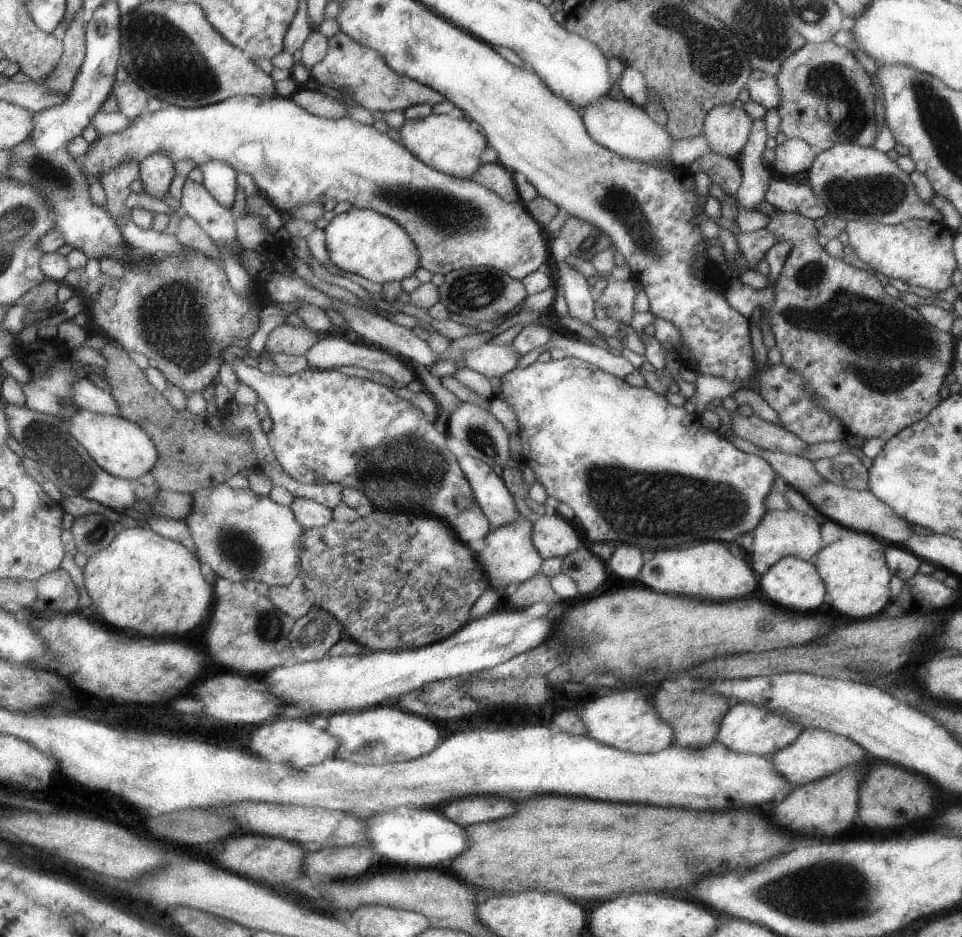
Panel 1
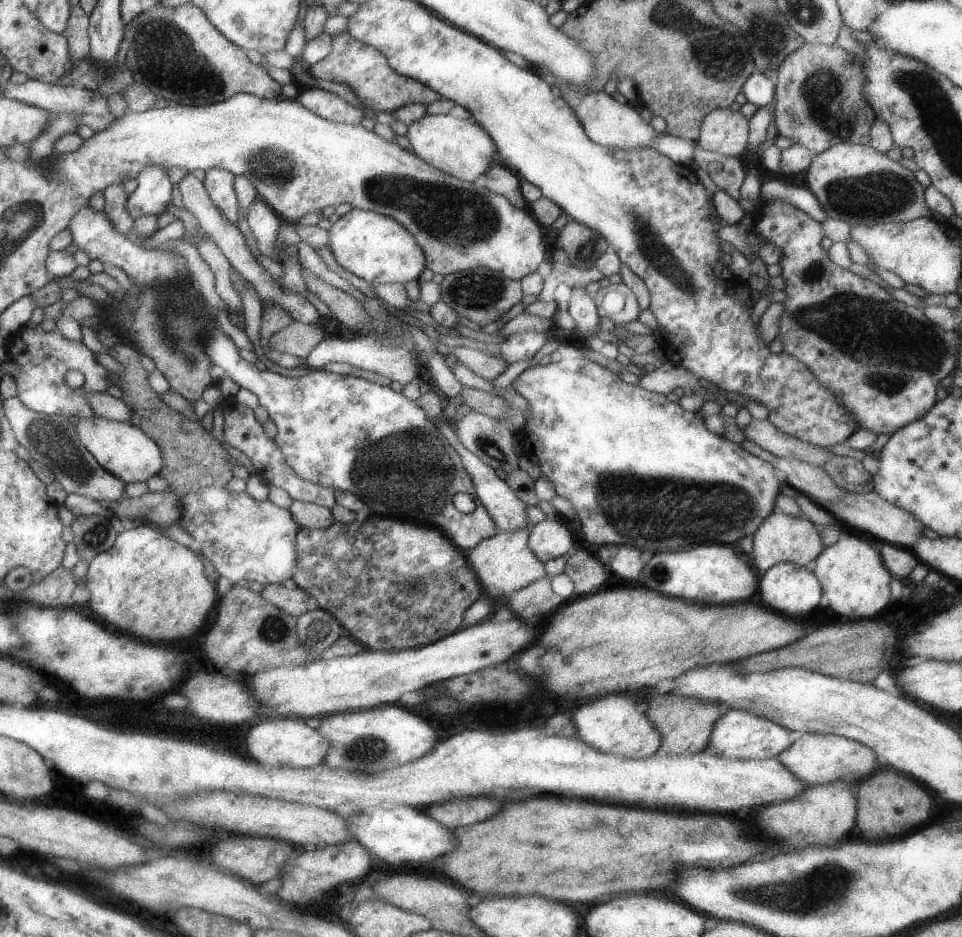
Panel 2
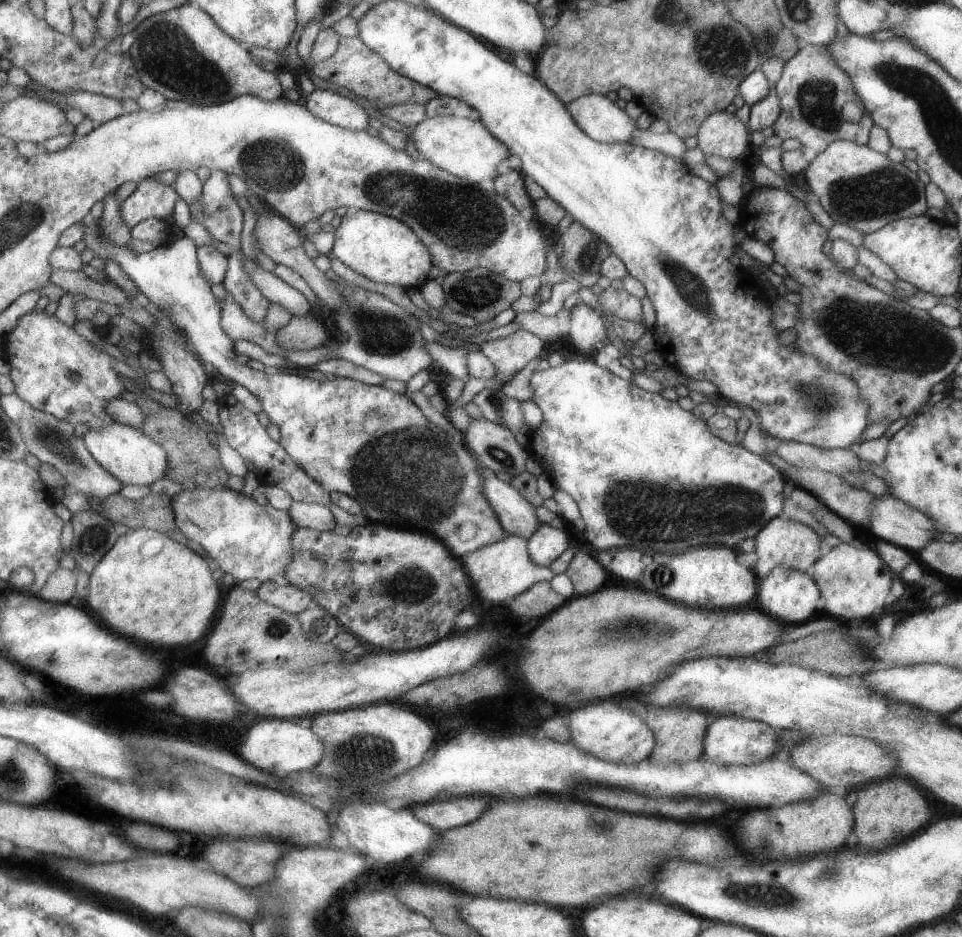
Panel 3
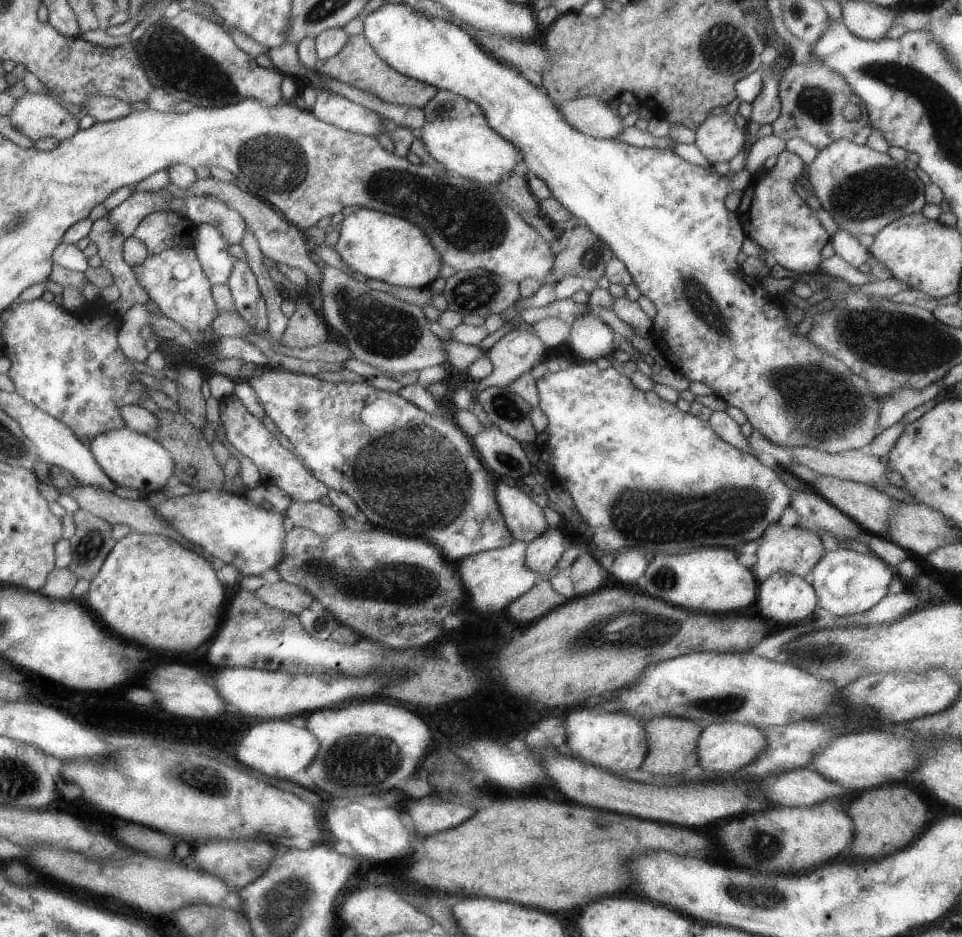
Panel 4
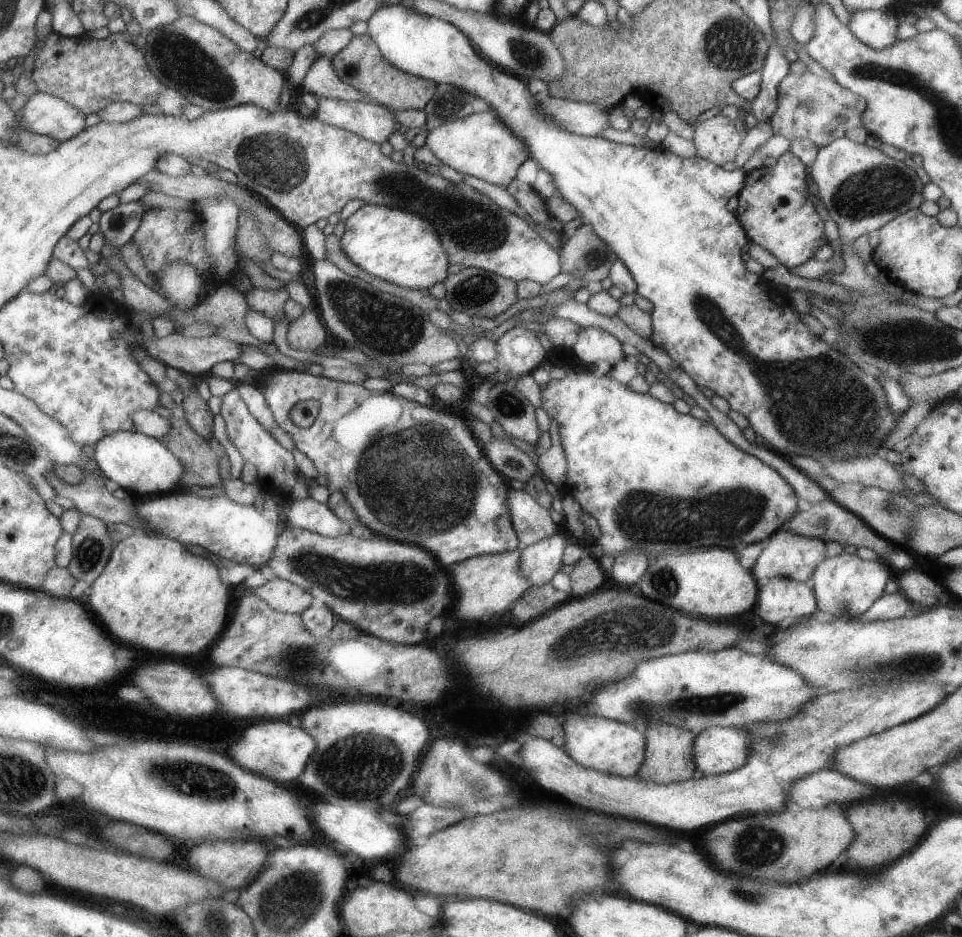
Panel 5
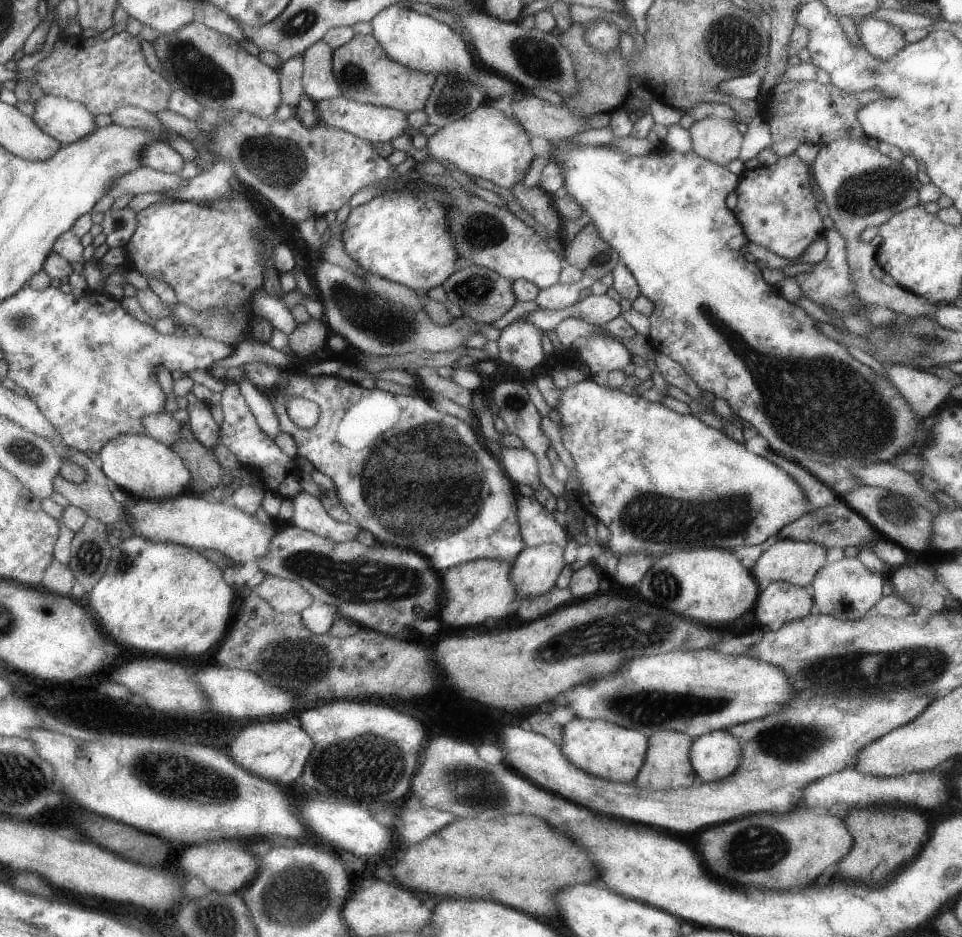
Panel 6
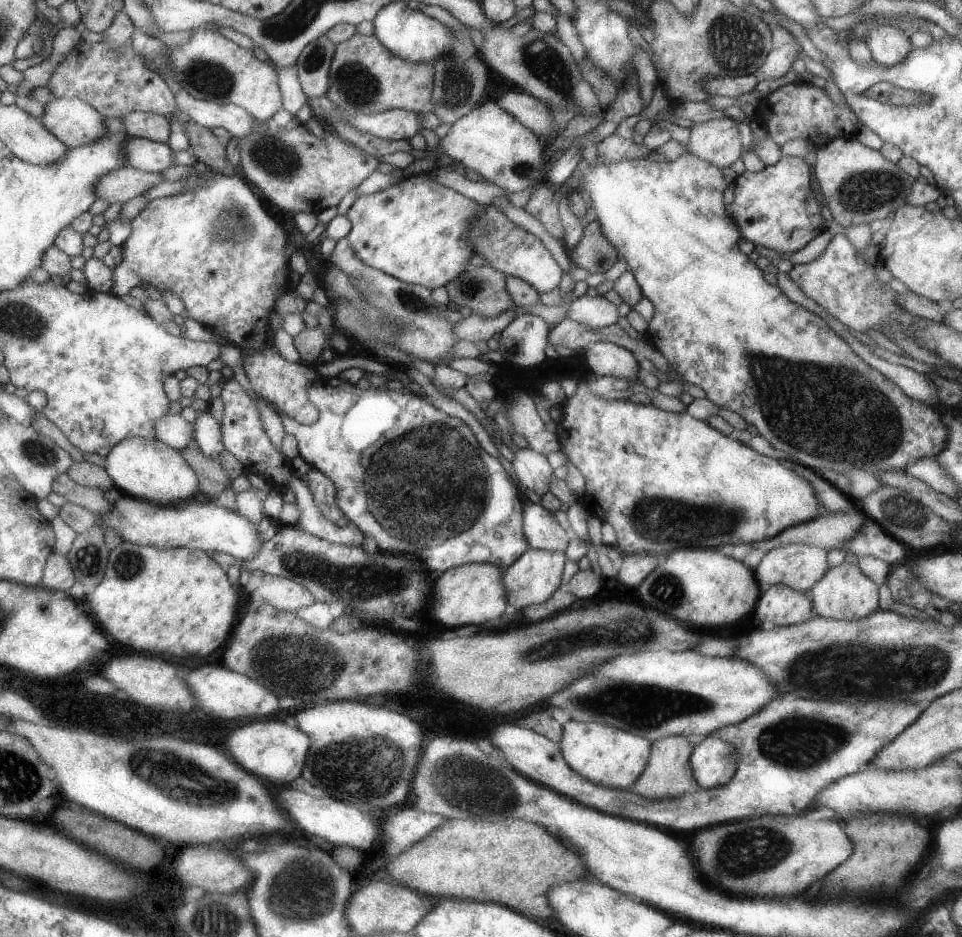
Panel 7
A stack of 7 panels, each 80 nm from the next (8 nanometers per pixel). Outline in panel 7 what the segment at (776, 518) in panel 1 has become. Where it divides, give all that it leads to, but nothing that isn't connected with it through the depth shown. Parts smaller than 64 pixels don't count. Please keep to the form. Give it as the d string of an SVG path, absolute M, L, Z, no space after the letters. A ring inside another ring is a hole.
M791 543L767 551L753 570L760 592L765 592L771 585L783 585L793 590L808 593L829 568L826 550L813 545Z

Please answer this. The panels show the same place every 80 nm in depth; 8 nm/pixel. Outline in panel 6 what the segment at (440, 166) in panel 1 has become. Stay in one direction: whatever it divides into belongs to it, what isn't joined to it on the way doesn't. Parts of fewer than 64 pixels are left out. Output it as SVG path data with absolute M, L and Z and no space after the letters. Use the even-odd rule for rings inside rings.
M488 102L427 137L426 148L429 154L427 161L449 162L469 178L482 178L504 189L523 181L535 156L529 146L527 132L517 124L517 120L507 118Z

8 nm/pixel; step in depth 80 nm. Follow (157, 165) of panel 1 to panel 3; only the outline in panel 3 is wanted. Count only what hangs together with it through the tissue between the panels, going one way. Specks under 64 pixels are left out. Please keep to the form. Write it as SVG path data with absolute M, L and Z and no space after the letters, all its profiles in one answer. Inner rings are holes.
M157 176L147 177L141 179L137 184L135 190L122 201L119 207L119 216L121 220L127 225L130 230L142 220L149 217L164 219L171 216L175 200L178 194L173 190L171 185L164 185Z

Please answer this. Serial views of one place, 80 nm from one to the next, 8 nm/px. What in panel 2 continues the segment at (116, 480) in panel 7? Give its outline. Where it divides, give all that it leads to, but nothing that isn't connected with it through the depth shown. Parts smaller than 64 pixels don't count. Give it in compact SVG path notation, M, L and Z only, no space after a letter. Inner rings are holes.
M103 417L79 419L74 422L75 432L86 451L93 456L100 467L125 485L131 482L145 483L147 478L157 476L160 472L161 464L164 463L160 448L151 437L131 422L112 421Z

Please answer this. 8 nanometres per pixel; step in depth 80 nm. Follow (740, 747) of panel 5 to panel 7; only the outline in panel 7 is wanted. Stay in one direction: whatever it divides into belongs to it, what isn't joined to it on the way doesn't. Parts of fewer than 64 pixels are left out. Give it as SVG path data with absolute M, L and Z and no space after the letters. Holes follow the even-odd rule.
M706 735L693 741L689 764L699 788L709 789L727 784L737 769L730 758L735 751L730 743Z

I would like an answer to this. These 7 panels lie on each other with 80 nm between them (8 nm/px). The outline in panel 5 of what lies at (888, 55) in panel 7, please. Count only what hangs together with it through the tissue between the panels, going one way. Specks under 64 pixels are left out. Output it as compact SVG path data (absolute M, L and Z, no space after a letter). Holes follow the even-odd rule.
M891 9L855 10L849 15L848 30L865 46L869 46L869 48L887 48L887 46L891 46L898 40L897 36L895 36L898 21Z

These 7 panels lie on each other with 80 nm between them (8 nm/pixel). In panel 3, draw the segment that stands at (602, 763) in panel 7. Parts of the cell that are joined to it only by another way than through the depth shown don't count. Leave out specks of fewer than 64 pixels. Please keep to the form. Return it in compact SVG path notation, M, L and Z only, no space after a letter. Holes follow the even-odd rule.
M594 701L569 712L569 742L581 752L589 753L599 760L626 765L648 759L654 745L654 733L630 711L619 708L613 702Z

